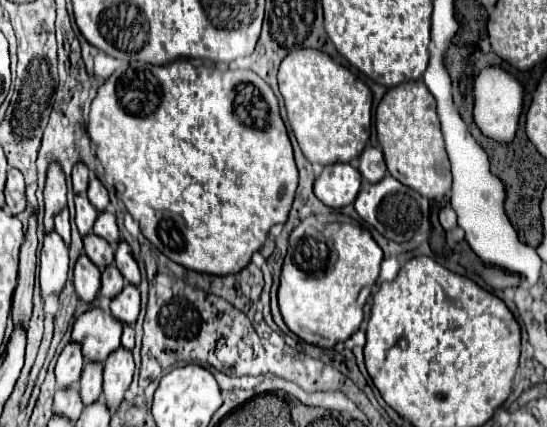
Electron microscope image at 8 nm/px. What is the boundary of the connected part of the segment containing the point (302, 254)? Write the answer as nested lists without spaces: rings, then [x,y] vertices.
[[[343,214],[305,218],[289,236],[289,250],[285,256],[279,284],[279,308],[289,330],[301,340],[319,348],[333,348],[335,344],[351,338],[363,322],[363,306],[371,294],[373,284],[379,278],[381,260],[383,250],[373,240],[371,232],[359,226],[355,220]]]

